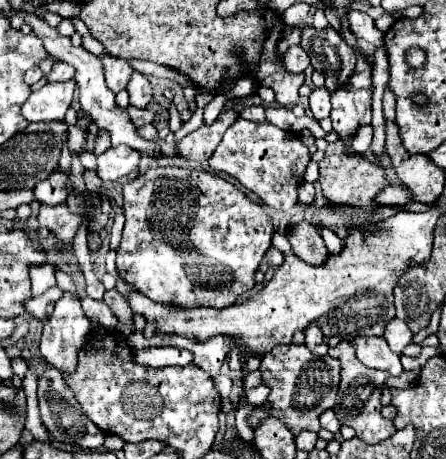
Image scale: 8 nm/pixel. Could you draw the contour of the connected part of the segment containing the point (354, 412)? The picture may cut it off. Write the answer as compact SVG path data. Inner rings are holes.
M340 341L338 345L330 347L328 355L340 359L340 363L342 363L340 389L338 389L338 399L334 405L334 411L340 419L340 423L352 427L356 431L356 437L360 437L364 443L380 443L380 441L388 439L396 431L396 427L390 419L382 417L382 413L380 413L382 385L378 385L374 379L376 371L370 367L364 367L364 363L360 363L360 359L356 359L356 349L352 347L350 341Z

